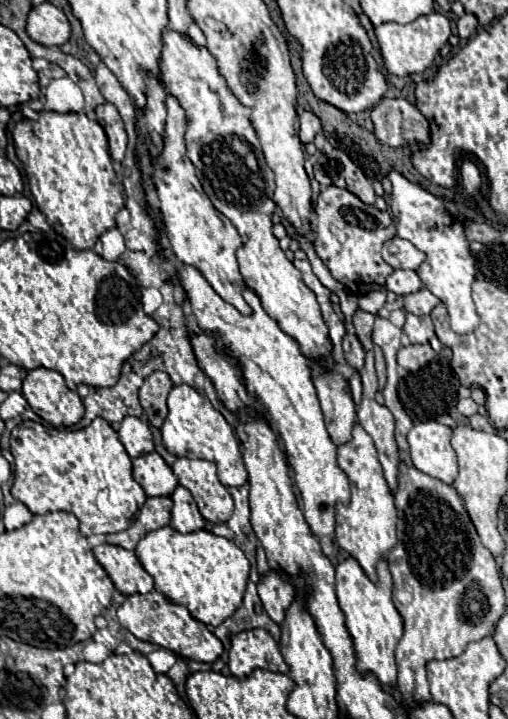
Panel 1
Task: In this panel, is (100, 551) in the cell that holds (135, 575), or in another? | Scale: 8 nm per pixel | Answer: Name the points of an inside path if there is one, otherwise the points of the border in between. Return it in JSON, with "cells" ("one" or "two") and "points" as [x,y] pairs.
{"cells":"one","points":[[126,577]]}

